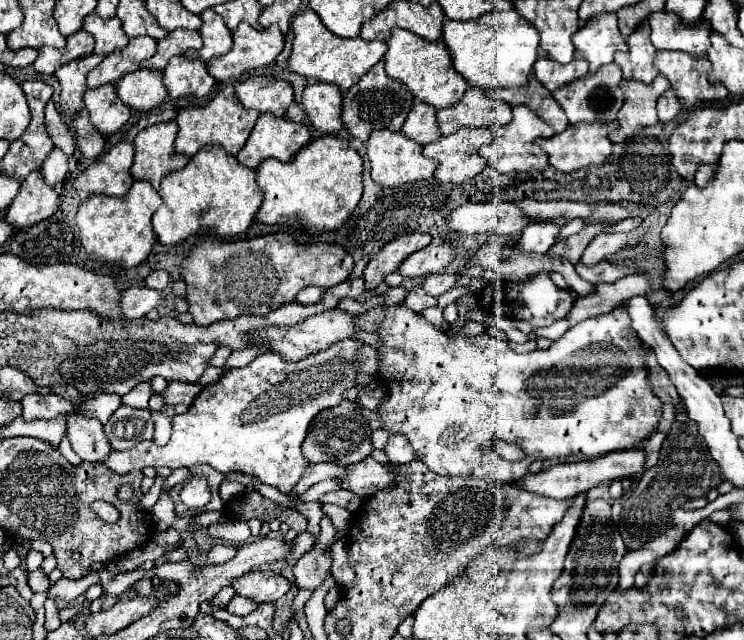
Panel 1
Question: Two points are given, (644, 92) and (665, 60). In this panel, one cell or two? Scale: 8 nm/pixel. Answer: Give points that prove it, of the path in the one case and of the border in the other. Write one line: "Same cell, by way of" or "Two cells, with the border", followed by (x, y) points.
Two cells, with the border (659, 122), (658, 111), (656, 106), (658, 100), (670, 89), (669, 79), (667, 79), (667, 77), (665, 77), (663, 74), (660, 74)

